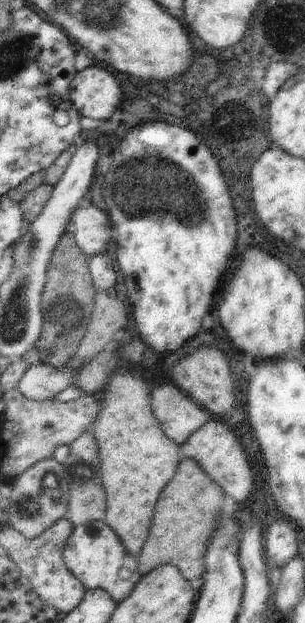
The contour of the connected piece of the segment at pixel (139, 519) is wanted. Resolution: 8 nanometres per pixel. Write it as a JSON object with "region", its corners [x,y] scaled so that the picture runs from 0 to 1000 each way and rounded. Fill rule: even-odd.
{"region":[[[377,599],[348,618],[338,657],[302,687],[328,724],[325,753],[348,795],[341,835],[377,852],[377,859],[390,862],[403,878],[416,881],[416,888],[446,896],[456,894],[456,888],[489,862],[505,817],[521,796],[554,772],[567,769],[597,738],[590,716],[564,705],[541,701],[541,693],[528,692],[528,679],[508,673],[502,660],[495,660],[492,624],[495,620],[449,600]]]}

